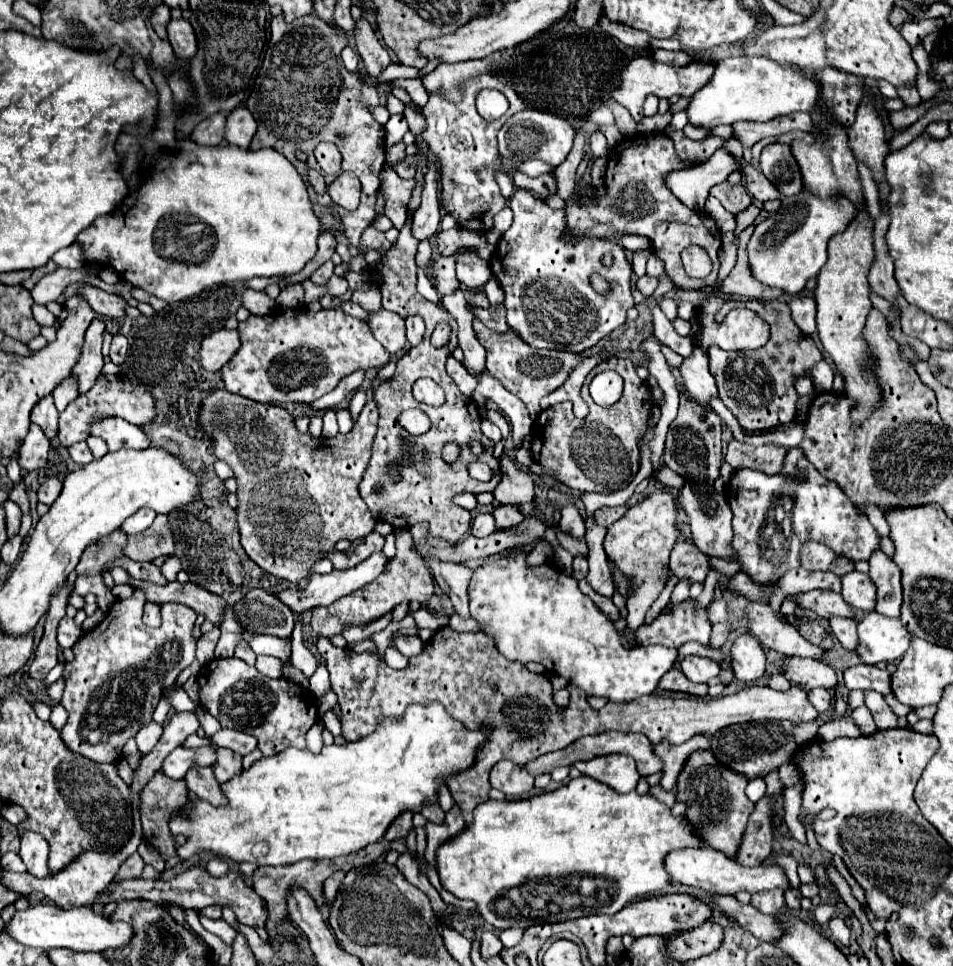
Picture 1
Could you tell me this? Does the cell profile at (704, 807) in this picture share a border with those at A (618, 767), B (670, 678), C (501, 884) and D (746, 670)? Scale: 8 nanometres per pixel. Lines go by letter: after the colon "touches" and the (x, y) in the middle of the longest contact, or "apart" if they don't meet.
A: apart
B: apart
C: touches (692, 828)
D: apart

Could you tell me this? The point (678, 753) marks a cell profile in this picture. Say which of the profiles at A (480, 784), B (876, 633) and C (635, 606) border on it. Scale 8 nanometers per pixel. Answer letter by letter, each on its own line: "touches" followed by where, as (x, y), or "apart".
A: touches (680, 743)
B: apart
C: apart

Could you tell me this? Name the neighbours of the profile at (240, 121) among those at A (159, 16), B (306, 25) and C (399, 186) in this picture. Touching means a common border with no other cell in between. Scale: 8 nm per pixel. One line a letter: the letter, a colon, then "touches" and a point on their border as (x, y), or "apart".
A: apart
B: touches (256, 122)
C: apart

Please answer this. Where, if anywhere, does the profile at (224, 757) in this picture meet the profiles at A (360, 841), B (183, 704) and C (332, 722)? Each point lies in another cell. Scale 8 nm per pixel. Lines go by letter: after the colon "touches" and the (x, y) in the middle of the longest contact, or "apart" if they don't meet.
A: touches (232, 777)
B: apart
C: apart

